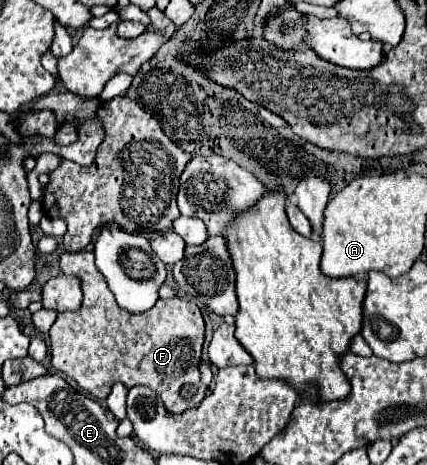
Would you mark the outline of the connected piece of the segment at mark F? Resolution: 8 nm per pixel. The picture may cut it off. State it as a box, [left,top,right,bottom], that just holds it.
[50,250,206,414]

